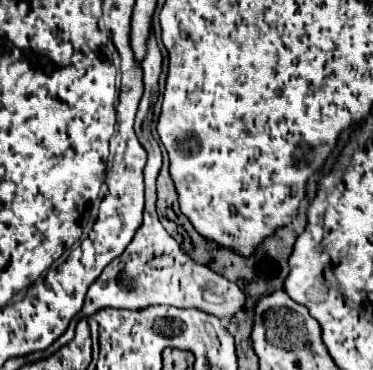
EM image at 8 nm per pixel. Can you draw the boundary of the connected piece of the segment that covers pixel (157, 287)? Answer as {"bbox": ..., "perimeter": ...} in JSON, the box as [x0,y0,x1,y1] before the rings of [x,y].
{"bbox":[53,33,245,351],"perimeter":[[[151,33],[149,37],[149,45],[147,45],[147,55],[143,61],[143,83],[145,83],[145,93],[143,99],[139,103],[139,111],[135,117],[135,133],[137,139],[141,141],[143,149],[147,151],[147,165],[145,165],[145,213],[143,213],[143,223],[137,229],[133,241],[129,243],[129,247],[125,249],[125,253],[121,253],[121,257],[113,259],[113,263],[109,267],[105,267],[105,271],[101,273],[101,277],[97,277],[97,281],[89,287],[87,297],[85,297],[85,305],[81,309],[81,313],[71,321],[69,331],[57,339],[53,343],[53,351],[57,351],[59,347],[63,347],[65,343],[71,341],[73,337],[73,327],[77,325],[77,321],[81,317],[89,317],[93,313],[97,313],[99,309],[105,307],[115,307],[115,309],[147,309],[151,305],[171,305],[177,309],[201,309],[205,313],[211,313],[219,319],[233,319],[235,313],[245,309],[245,293],[231,281],[227,281],[225,277],[213,273],[209,267],[199,265],[195,261],[191,261],[177,245],[177,241],[163,229],[163,225],[157,219],[157,211],[155,211],[155,201],[157,201],[157,189],[155,189],[155,181],[157,181],[157,173],[161,169],[161,149],[159,143],[153,139],[151,135],[151,121],[153,121],[153,105],[159,97],[159,73],[161,73],[161,53],[159,47],[155,43],[155,37]]]}

